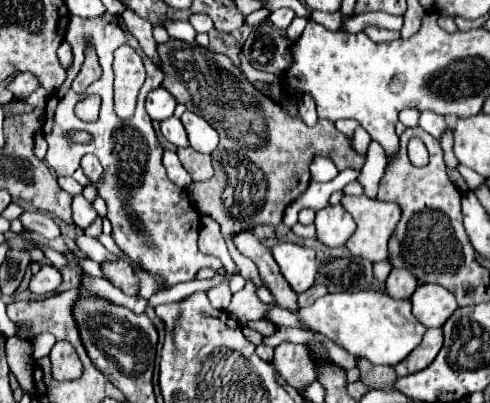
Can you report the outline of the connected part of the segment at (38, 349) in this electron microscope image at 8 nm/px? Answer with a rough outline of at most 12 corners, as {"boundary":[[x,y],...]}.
{"boundary":[[49,333],[33,339],[35,359],[47,357],[55,337]]}

